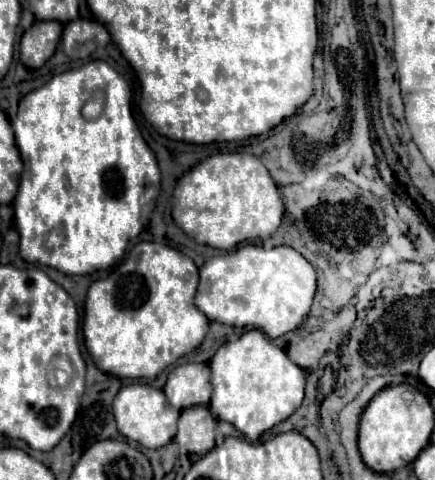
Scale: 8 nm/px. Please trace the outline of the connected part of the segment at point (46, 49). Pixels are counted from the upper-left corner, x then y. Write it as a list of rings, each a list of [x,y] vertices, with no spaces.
[[[36,21],[20,41],[20,61],[30,69],[40,69],[56,51],[62,35],[62,23]]]

